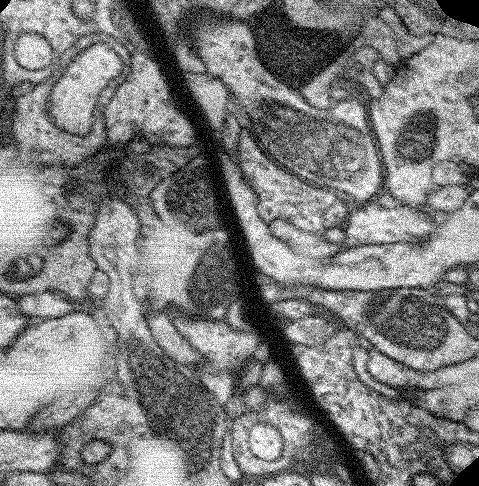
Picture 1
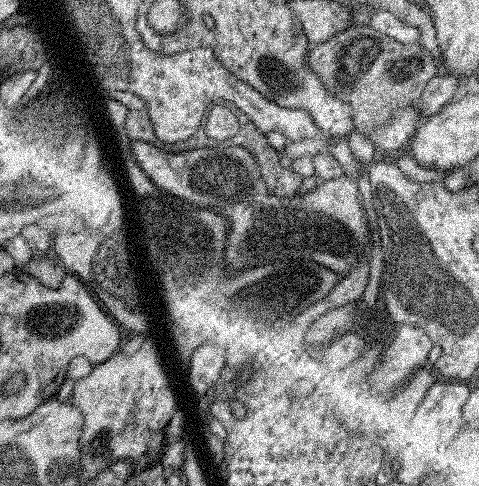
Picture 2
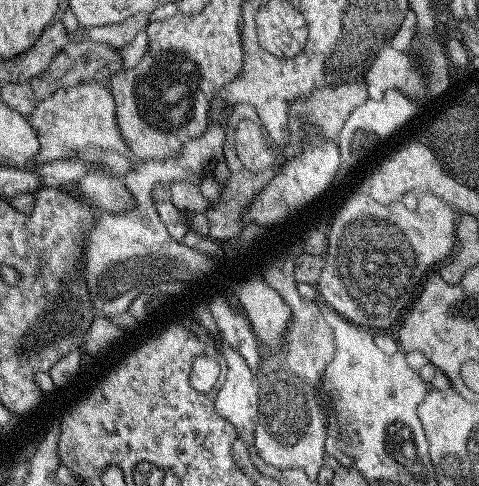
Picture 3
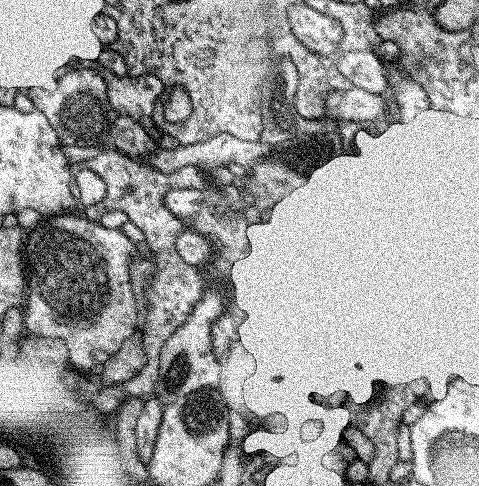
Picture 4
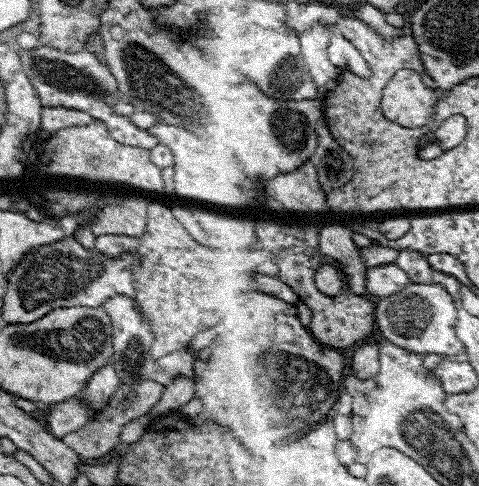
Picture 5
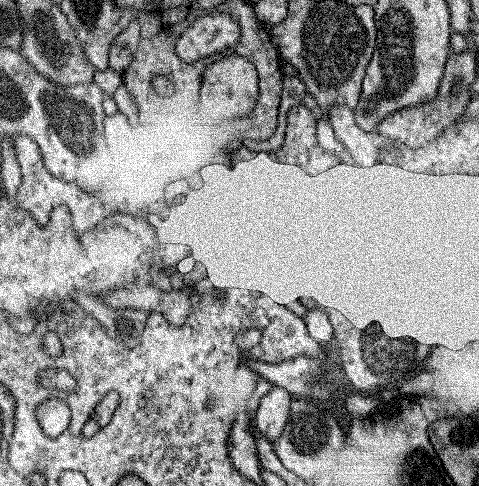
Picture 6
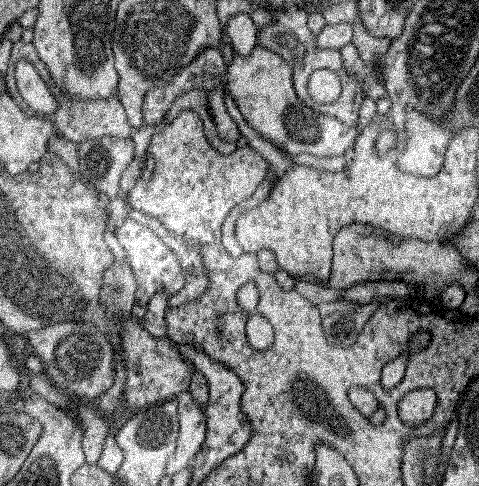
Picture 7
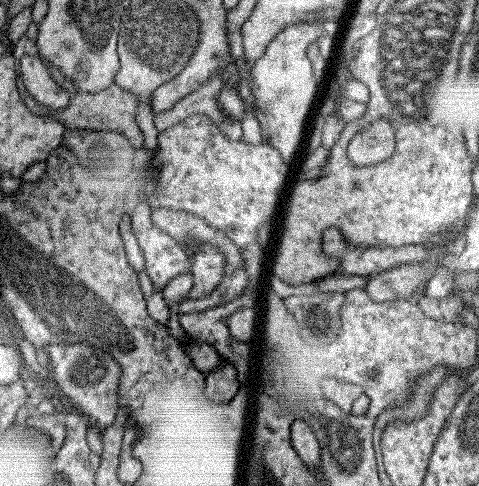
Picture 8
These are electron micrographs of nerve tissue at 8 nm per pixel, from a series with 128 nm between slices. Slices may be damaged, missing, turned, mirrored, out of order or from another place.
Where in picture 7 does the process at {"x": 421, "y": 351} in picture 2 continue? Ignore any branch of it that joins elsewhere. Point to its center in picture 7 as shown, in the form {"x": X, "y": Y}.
{"x": 454, "y": 296}

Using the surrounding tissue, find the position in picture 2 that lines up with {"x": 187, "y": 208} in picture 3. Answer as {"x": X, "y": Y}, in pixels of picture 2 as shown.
{"x": 296, "y": 172}

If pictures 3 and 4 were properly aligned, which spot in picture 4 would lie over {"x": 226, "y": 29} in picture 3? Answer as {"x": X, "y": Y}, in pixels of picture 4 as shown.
{"x": 370, "y": 424}

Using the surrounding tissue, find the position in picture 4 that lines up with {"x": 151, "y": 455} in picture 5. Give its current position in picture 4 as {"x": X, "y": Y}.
{"x": 78, "y": 403}

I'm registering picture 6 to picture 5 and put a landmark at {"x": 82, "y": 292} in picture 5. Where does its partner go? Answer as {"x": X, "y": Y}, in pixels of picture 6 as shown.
{"x": 339, "y": 95}

